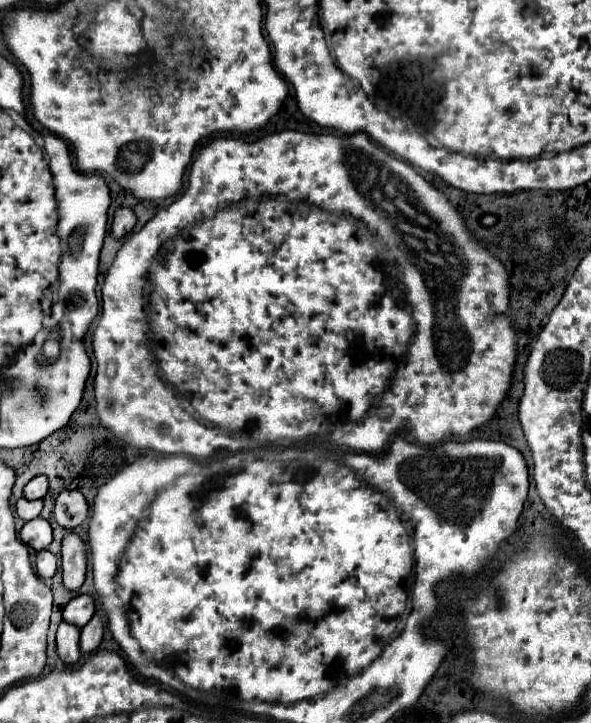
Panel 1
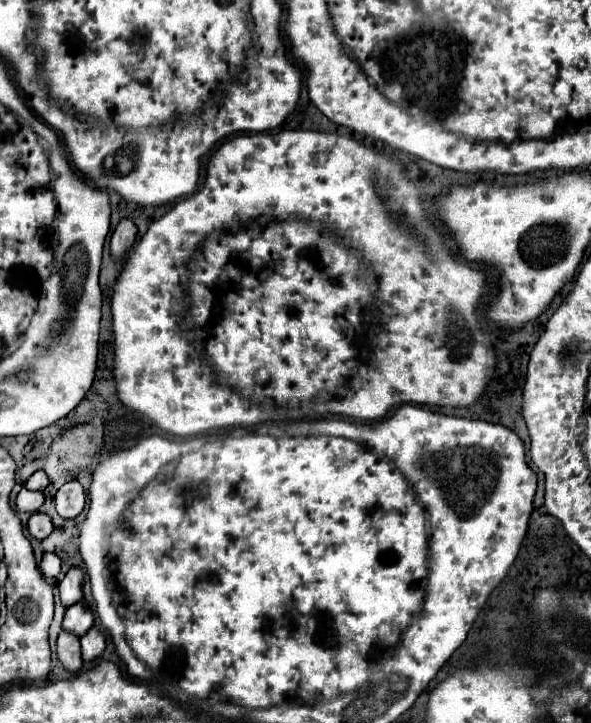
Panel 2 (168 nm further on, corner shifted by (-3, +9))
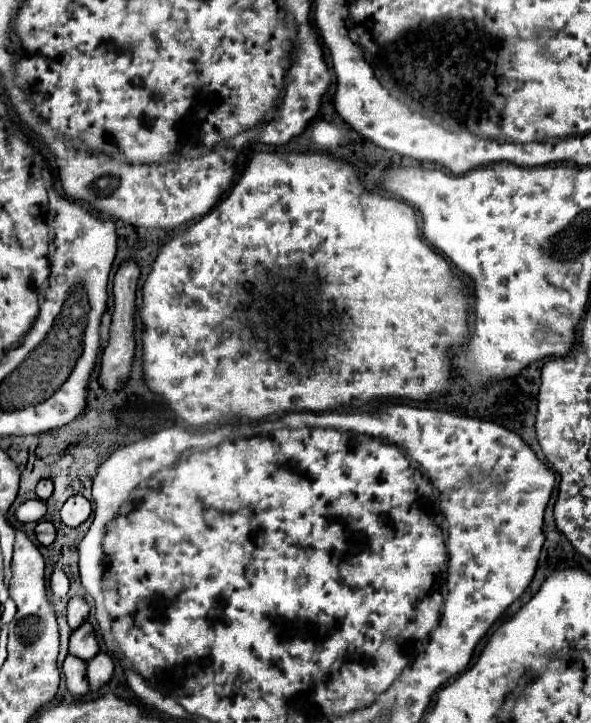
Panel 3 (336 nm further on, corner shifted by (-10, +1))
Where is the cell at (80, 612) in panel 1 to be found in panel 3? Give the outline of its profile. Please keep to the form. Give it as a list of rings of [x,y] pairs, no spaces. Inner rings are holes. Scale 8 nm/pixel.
[[[86,622],[70,636],[70,654],[88,662],[98,654],[98,642],[94,638],[92,626]]]

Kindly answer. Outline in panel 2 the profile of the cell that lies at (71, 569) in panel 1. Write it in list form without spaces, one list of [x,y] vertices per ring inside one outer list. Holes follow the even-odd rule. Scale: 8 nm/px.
[[[69,568],[65,578],[59,582],[59,594],[61,602],[65,606],[71,606],[83,598],[83,576],[85,572],[81,568]]]

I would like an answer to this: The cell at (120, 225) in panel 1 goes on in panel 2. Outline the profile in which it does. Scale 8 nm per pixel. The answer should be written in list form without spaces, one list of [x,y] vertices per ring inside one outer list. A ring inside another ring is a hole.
[[[123,218],[117,228],[111,234],[111,254],[115,258],[121,258],[127,254],[127,250],[135,244],[137,238],[137,226],[131,218]]]

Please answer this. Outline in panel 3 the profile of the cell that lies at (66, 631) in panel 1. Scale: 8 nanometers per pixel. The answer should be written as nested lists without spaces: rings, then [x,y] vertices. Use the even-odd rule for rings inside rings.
[[[66,656],[62,664],[62,672],[66,676],[66,686],[70,694],[74,696],[84,696],[88,694],[88,682],[86,682],[86,664],[80,658]]]

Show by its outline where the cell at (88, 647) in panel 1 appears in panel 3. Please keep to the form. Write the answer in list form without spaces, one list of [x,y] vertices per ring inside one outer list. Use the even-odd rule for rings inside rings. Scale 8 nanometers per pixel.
[[[100,652],[96,654],[90,662],[88,662],[88,682],[90,682],[90,690],[98,692],[106,682],[110,682],[114,672],[114,664],[110,660],[108,654]]]

